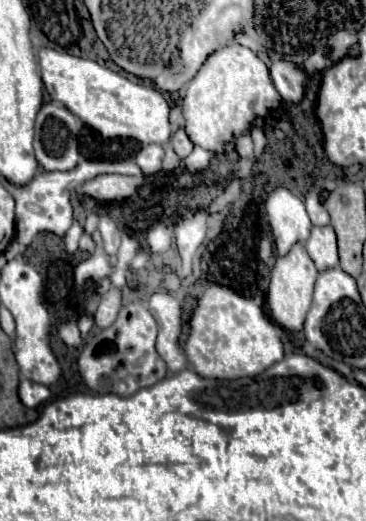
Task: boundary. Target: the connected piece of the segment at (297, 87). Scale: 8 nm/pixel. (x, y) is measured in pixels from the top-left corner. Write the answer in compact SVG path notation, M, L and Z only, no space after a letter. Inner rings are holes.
M275 61L269 69L271 79L287 103L299 103L305 97L305 85L307 85L307 73L303 67L287 61Z

